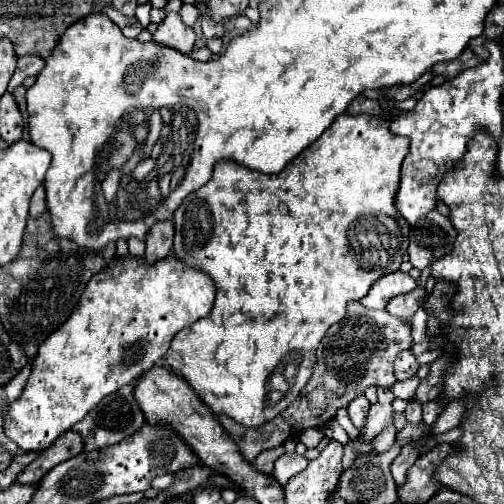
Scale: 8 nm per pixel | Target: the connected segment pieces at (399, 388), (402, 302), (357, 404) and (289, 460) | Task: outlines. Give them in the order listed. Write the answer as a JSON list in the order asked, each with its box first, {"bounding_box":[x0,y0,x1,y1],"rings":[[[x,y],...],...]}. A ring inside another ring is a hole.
[{"bounding_box":[392,376,421,400],"rings":[[[413,376],[413,378],[409,378],[409,380],[397,381],[392,386],[393,394],[396,398],[411,400],[411,396],[415,394],[419,382],[421,382],[421,380],[419,380],[417,376]]]},{"bounding_box":[385,286,425,320],"rings":[[[417,286],[415,290],[411,290],[411,294],[401,294],[401,296],[391,298],[391,302],[387,302],[385,310],[401,320],[409,320],[415,314],[415,310],[419,308],[423,294],[425,294],[425,290]]]},{"bounding_box":[347,396,369,428],"rings":[[[365,396],[355,398],[355,400],[351,400],[351,402],[349,402],[347,410],[349,410],[349,418],[351,418],[351,422],[353,422],[357,428],[361,428],[361,426],[363,426],[363,422],[365,422],[367,410],[369,410],[369,400],[367,400]]]},{"bounding_box":[273,454,307,486],"rings":[[[283,454],[277,458],[275,468],[273,468],[273,478],[285,486],[289,482],[289,478],[293,478],[295,474],[299,474],[301,470],[305,470],[307,466],[307,458],[299,456],[299,454]]]}]

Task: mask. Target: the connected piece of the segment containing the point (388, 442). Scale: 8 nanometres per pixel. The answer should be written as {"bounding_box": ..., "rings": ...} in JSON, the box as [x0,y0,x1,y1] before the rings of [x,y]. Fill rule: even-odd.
{"bounding_box":[373,426,397,452],"rings":[[[387,426],[387,428],[373,440],[373,448],[375,448],[377,452],[387,452],[387,450],[393,446],[395,436],[397,436],[395,426]]]}

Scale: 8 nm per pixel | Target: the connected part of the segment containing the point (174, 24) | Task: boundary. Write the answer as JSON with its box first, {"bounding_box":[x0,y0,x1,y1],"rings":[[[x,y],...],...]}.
{"bounding_box":[153,12,195,54],"rings":[[[167,12],[161,26],[153,32],[153,40],[187,54],[195,48],[195,30],[183,24],[179,12]]]}

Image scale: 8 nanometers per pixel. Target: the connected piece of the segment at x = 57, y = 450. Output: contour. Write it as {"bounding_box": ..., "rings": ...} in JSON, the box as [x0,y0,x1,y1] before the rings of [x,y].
{"bounding_box":[17,432,83,486],"rings":[[[75,432],[63,434],[63,438],[57,438],[47,450],[43,450],[17,478],[17,484],[33,486],[37,484],[53,466],[77,456],[83,450],[83,440]]]}

